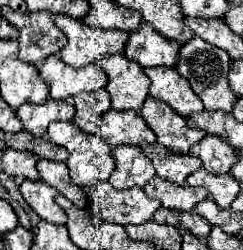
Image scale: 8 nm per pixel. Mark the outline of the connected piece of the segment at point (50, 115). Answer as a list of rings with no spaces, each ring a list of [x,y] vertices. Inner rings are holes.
[[[53,98],[41,102],[41,104],[23,104],[17,110],[19,120],[23,122],[23,128],[29,130],[33,136],[43,138],[47,134],[47,126],[55,120],[73,120],[75,108],[67,104],[65,100],[57,102]]]

